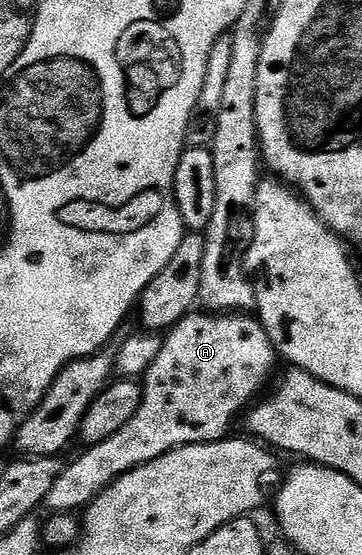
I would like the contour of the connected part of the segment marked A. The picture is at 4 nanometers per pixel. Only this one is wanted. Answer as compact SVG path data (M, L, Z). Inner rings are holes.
M242 312L198 313L185 314L173 328L165 331L160 352L144 376L142 399L136 416L132 416L132 420L128 420L128 424L124 424L116 436L108 436L108 440L83 449L83 454L71 466L69 463L63 469L56 484L52 484L52 492L48 492L46 497L45 505L51 506L51 511L81 511L104 487L146 462L156 460L181 446L222 441L233 431L230 429L234 421L237 418L239 421L247 407L267 389L266 381L274 370L276 351L257 317Z

